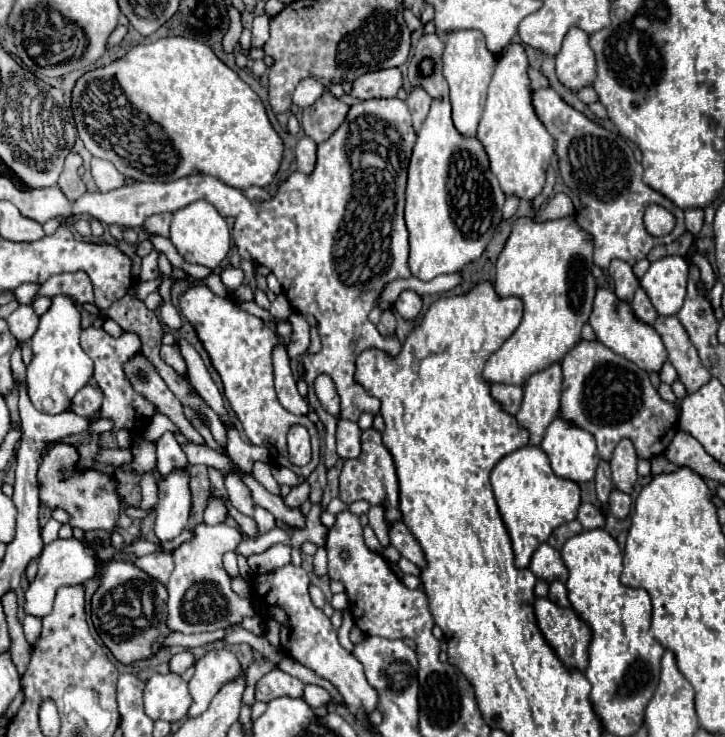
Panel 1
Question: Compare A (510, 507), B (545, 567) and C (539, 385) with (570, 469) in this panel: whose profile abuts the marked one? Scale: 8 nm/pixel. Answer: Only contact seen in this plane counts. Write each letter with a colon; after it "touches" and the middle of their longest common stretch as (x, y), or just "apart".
A: touches (554, 471)
B: apart
C: touches (546, 429)

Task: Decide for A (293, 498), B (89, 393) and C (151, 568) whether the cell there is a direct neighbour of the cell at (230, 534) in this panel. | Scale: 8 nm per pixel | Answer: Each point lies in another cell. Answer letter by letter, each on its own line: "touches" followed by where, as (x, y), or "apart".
A: apart
B: apart
C: touches (173, 568)

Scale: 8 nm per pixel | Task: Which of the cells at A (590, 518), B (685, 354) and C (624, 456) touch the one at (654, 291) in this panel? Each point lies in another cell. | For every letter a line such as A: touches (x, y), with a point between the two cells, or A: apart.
A: apart
B: touches (667, 315)
C: apart

